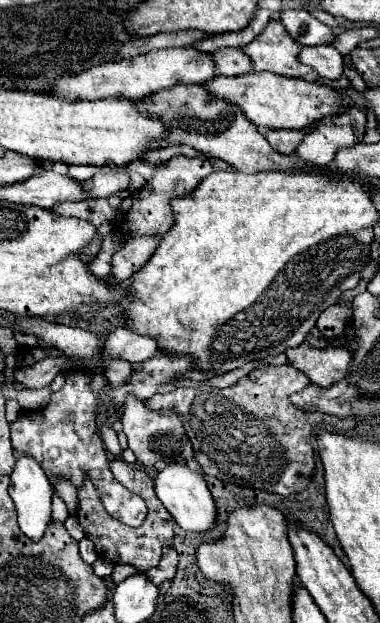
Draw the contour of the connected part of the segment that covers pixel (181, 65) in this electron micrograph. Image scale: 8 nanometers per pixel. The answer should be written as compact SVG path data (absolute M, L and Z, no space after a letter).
M169 48L169 50L153 50L135 58L109 62L101 66L93 66L77 76L63 76L55 84L55 92L59 96L73 96L85 100L109 98L109 96L131 96L131 100L145 100L147 96L171 88L175 84L203 84L215 76L213 56L201 52L197 48Z

